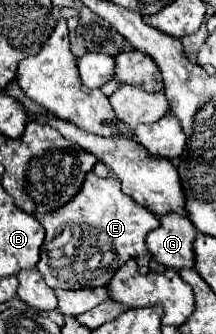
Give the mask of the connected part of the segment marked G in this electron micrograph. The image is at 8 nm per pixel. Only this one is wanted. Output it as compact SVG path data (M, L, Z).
M165 213L159 219L159 227L147 235L149 253L165 267L193 269L193 241L195 225L177 213Z

